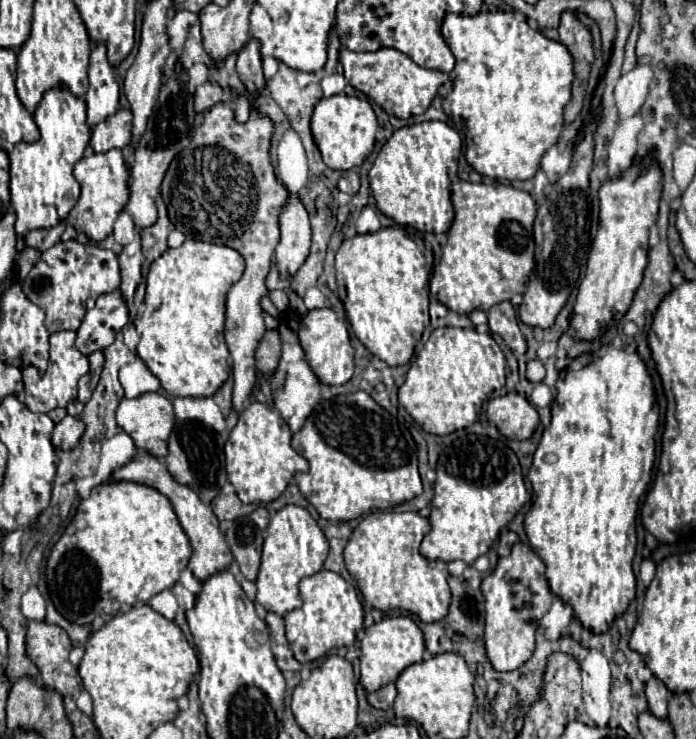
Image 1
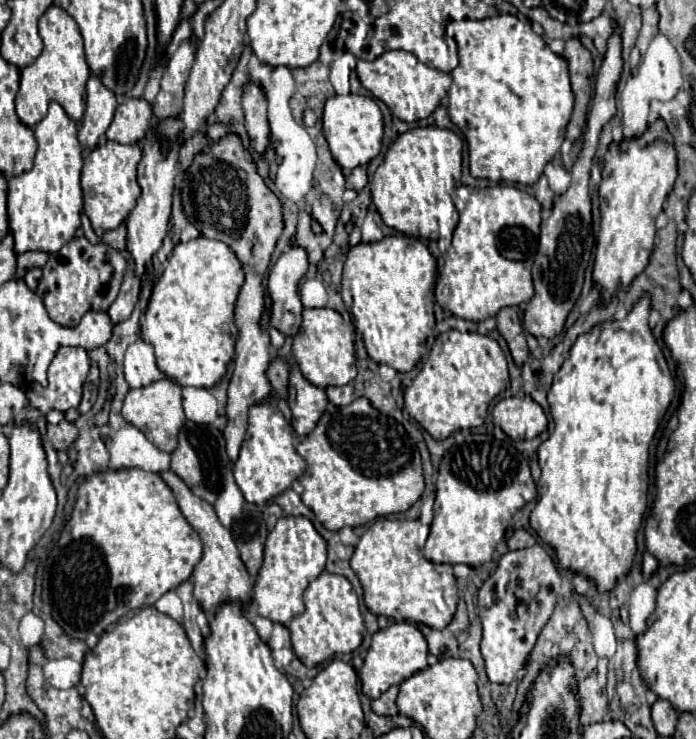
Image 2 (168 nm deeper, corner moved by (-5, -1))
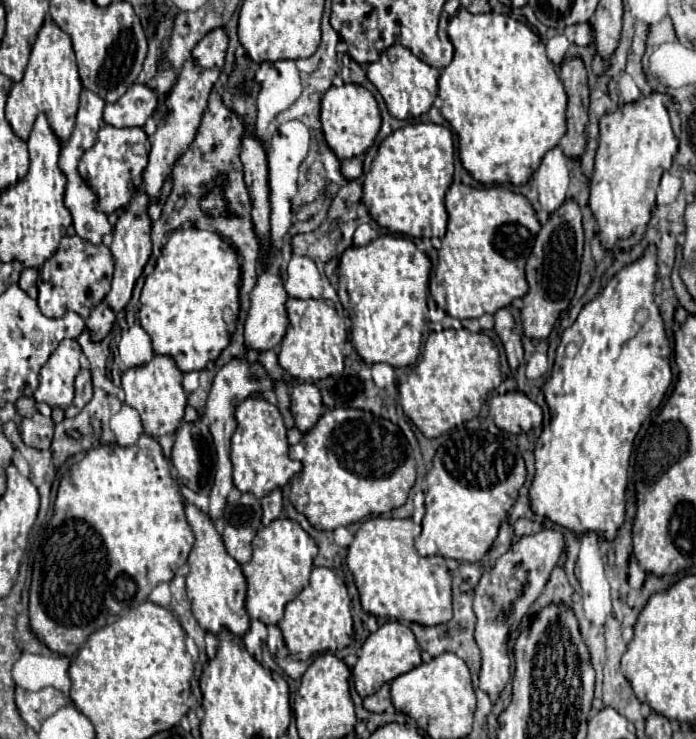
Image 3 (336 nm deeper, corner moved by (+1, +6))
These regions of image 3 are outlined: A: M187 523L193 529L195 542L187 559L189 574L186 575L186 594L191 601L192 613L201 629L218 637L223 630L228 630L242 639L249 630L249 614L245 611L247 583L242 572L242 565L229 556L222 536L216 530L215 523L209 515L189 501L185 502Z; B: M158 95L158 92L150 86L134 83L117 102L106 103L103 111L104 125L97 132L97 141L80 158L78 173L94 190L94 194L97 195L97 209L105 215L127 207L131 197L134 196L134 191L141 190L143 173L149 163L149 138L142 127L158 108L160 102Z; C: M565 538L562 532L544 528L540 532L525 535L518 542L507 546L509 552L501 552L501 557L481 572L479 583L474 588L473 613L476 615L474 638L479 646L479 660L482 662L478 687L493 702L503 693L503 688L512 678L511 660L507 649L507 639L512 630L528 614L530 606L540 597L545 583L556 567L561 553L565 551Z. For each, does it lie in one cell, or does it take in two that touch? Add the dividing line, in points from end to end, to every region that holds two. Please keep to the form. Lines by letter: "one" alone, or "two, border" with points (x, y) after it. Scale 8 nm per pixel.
A: one
B: two, border (104, 123), (117, 127), (135, 125), (141, 127)
C: one

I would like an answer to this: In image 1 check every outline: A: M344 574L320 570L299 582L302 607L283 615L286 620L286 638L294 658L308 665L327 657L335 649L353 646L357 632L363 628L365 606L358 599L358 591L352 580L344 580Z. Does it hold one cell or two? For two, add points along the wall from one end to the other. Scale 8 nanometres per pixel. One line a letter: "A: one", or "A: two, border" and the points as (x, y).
A: one

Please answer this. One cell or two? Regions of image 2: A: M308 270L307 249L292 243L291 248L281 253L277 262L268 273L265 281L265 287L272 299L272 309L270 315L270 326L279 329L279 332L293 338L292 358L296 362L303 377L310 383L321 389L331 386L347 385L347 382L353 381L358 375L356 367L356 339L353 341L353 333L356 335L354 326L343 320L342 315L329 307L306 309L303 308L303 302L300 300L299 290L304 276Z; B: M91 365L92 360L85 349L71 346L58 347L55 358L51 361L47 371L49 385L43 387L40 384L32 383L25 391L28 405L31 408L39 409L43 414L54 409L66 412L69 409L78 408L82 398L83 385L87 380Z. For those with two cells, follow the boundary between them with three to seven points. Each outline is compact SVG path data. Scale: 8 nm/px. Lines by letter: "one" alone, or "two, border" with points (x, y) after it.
A: two, border (304, 308), (301, 313), (299, 328), (293, 338)
B: one

